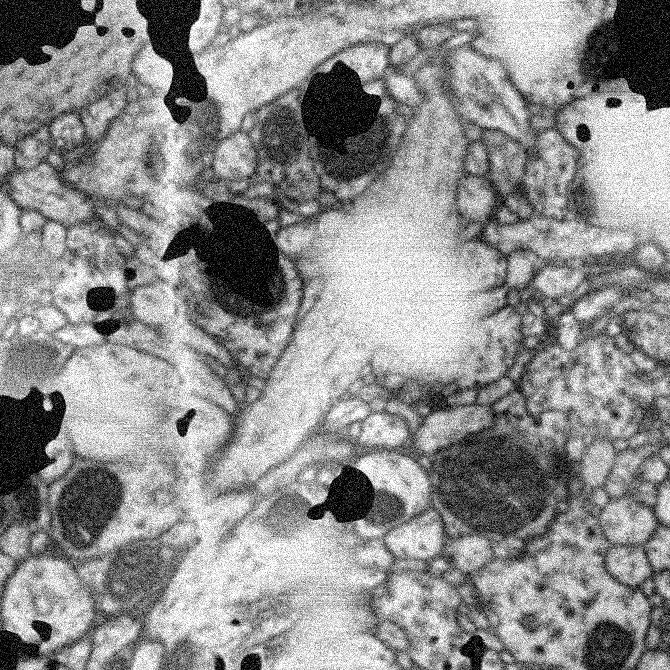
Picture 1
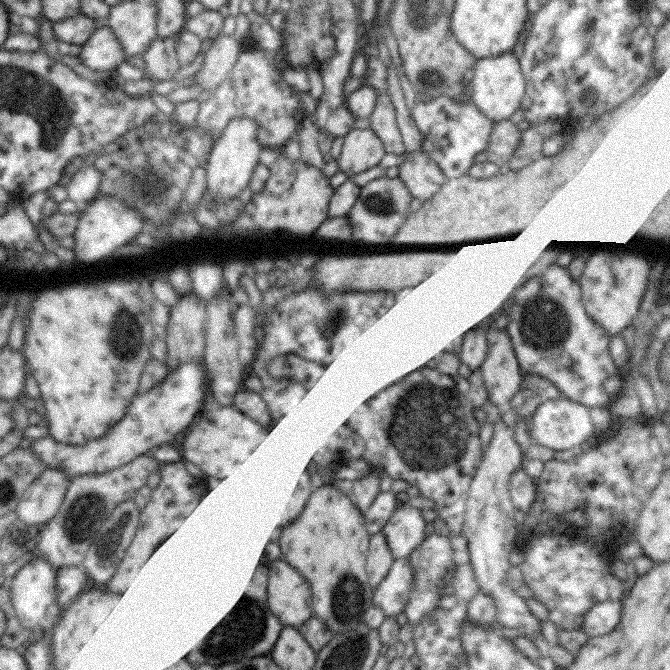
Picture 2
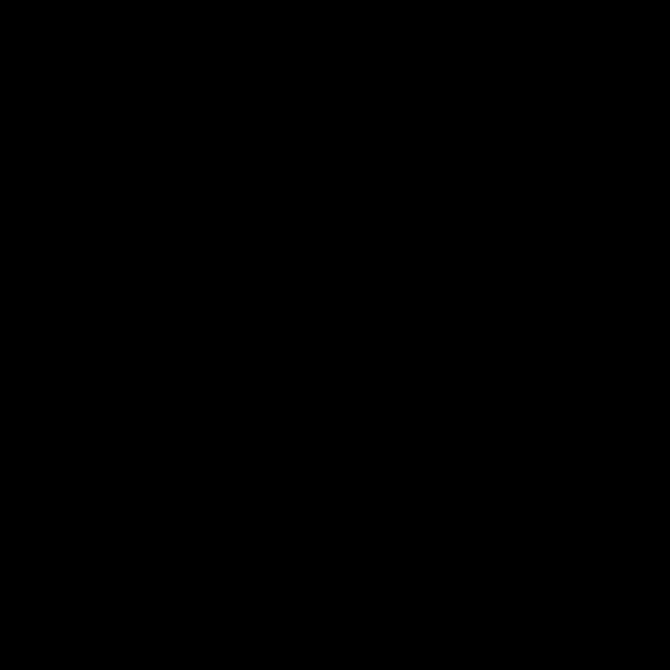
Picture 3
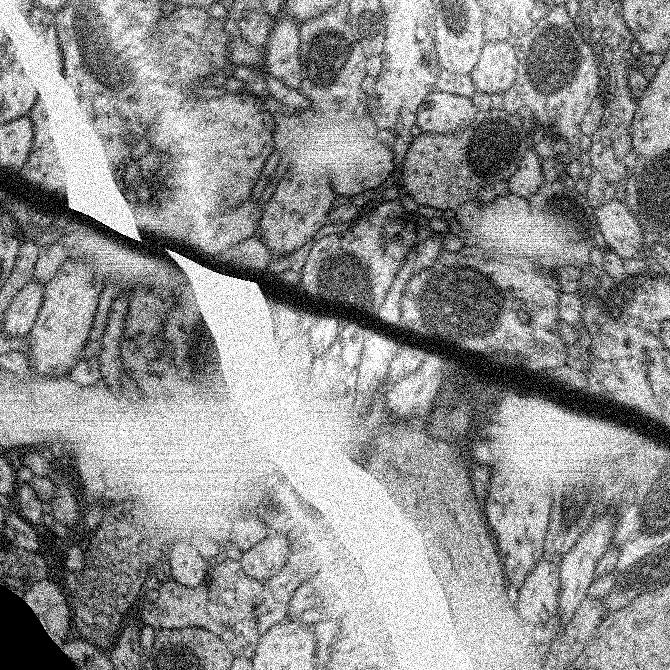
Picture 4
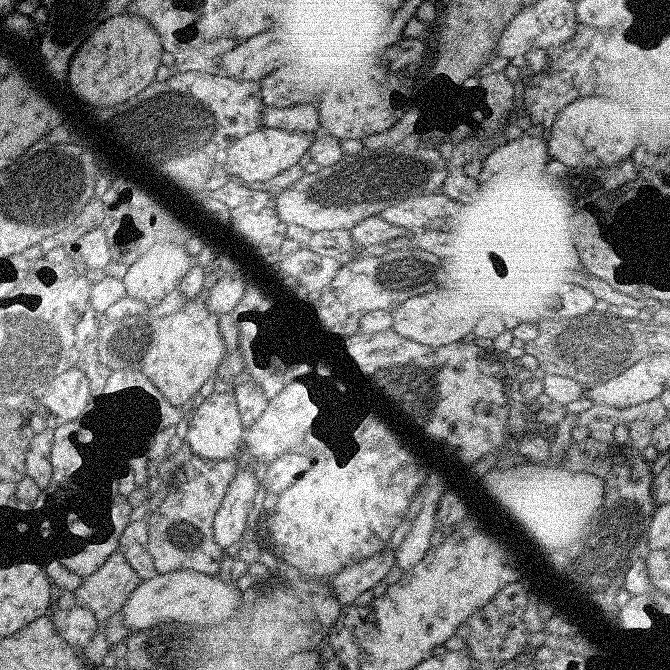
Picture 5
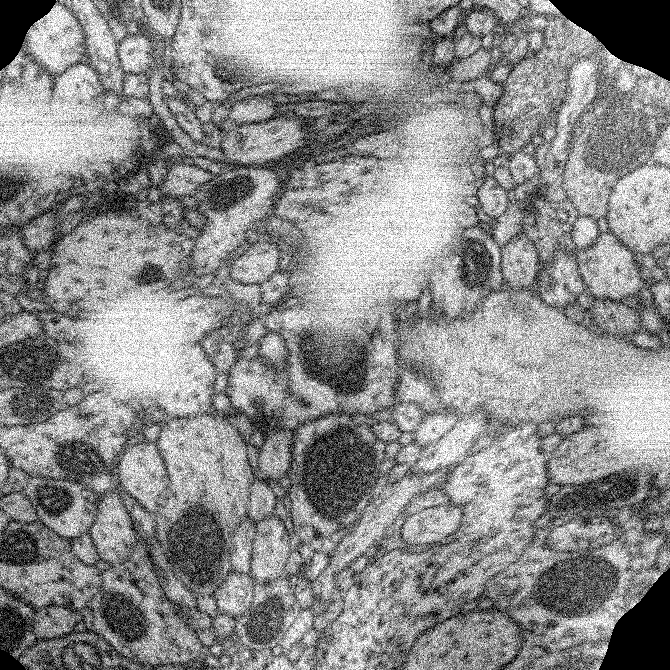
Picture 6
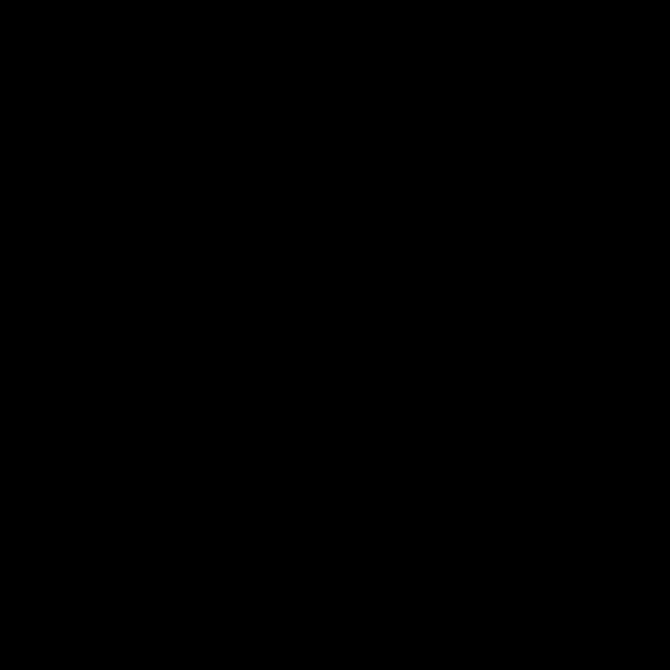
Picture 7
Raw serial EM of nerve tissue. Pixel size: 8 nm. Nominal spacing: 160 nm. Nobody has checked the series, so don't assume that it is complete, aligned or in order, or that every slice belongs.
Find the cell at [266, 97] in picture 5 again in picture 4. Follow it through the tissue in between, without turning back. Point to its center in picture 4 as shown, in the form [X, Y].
[578, 487]

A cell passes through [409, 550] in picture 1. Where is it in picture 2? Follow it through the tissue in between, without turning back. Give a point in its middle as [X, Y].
[106, 221]

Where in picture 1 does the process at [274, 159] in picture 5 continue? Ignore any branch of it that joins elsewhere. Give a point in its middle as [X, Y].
[237, 158]

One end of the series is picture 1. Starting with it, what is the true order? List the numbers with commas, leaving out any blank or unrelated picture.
1, 2, 6, 4, 5

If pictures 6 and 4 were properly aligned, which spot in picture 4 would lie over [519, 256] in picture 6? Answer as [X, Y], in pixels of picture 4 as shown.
[268, 557]

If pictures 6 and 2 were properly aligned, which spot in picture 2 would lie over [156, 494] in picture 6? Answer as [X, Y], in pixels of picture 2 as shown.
[306, 593]

